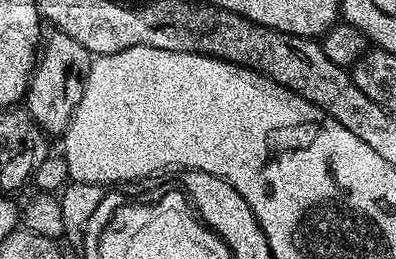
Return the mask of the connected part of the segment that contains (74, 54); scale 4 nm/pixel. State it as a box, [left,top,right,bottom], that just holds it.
[26,31,94,138]

